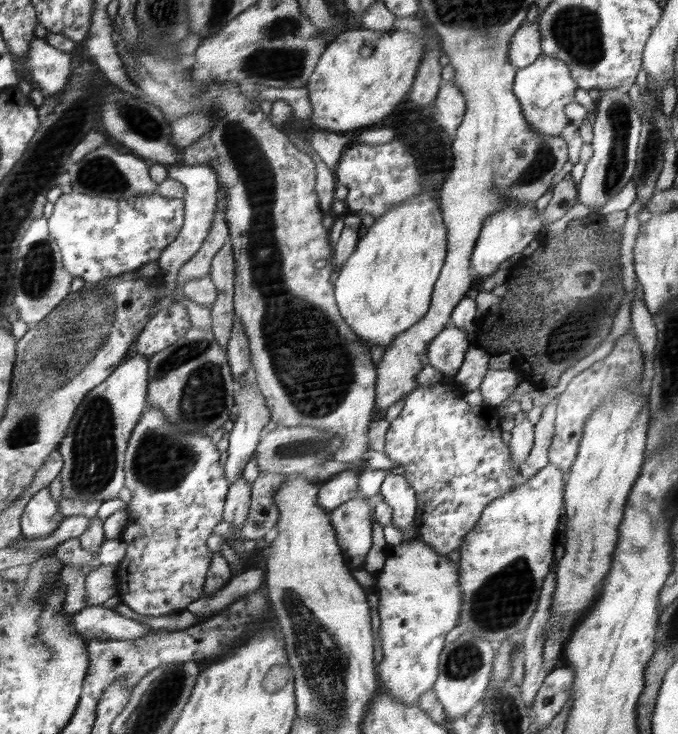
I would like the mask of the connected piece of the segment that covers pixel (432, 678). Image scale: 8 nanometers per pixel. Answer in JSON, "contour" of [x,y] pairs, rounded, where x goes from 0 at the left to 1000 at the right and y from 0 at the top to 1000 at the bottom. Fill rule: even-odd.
{"contour":[[[615,732],[611,736],[593,738],[588,743],[575,745],[572,748],[569,767],[565,774],[555,782],[555,793],[552,801],[552,812],[555,817],[560,817],[560,822],[555,822],[553,832],[558,841],[558,868],[560,875],[560,892],[563,901],[560,901],[559,920],[560,929],[566,932],[574,940],[574,944],[583,951],[583,955],[599,958],[600,960],[617,960],[618,951],[631,940],[634,940],[647,921],[646,894],[649,894],[649,886],[655,880],[655,869],[658,864],[670,856],[677,853],[677,839],[681,834],[683,826],[683,808],[681,800],[677,797],[677,767],[668,767],[659,757],[646,755],[636,744],[631,744],[628,738]]]}

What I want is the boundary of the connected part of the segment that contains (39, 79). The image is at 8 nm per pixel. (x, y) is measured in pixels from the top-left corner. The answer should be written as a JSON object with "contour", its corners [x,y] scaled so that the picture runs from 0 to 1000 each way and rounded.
{"contour":[[[56,52],[49,57],[44,75],[38,91],[69,131],[97,121],[109,98],[103,72],[77,63],[68,52]]]}

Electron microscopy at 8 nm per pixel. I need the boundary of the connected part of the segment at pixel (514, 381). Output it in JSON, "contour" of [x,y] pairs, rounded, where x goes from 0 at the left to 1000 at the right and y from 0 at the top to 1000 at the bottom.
{"contour":[[[720,503],[709,520],[709,537],[714,550],[736,552],[755,538],[758,526],[767,522],[767,512],[761,503]]]}

